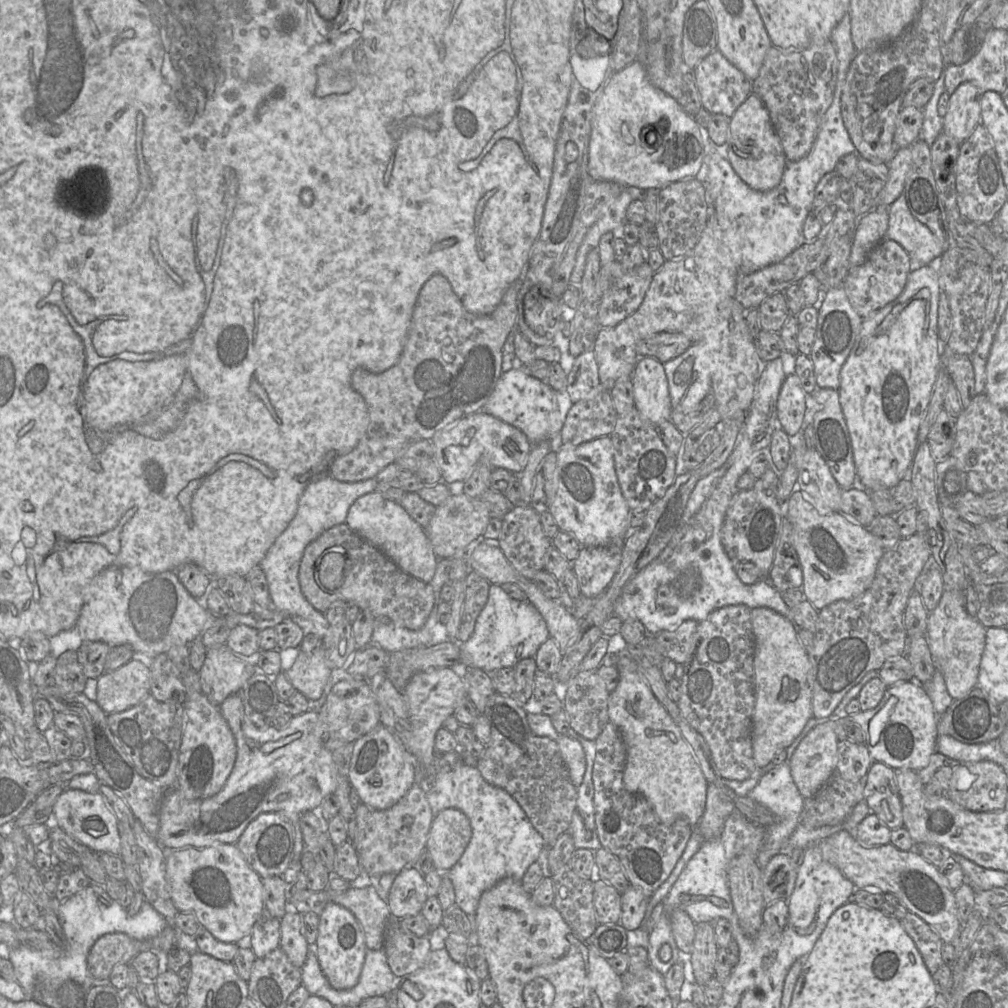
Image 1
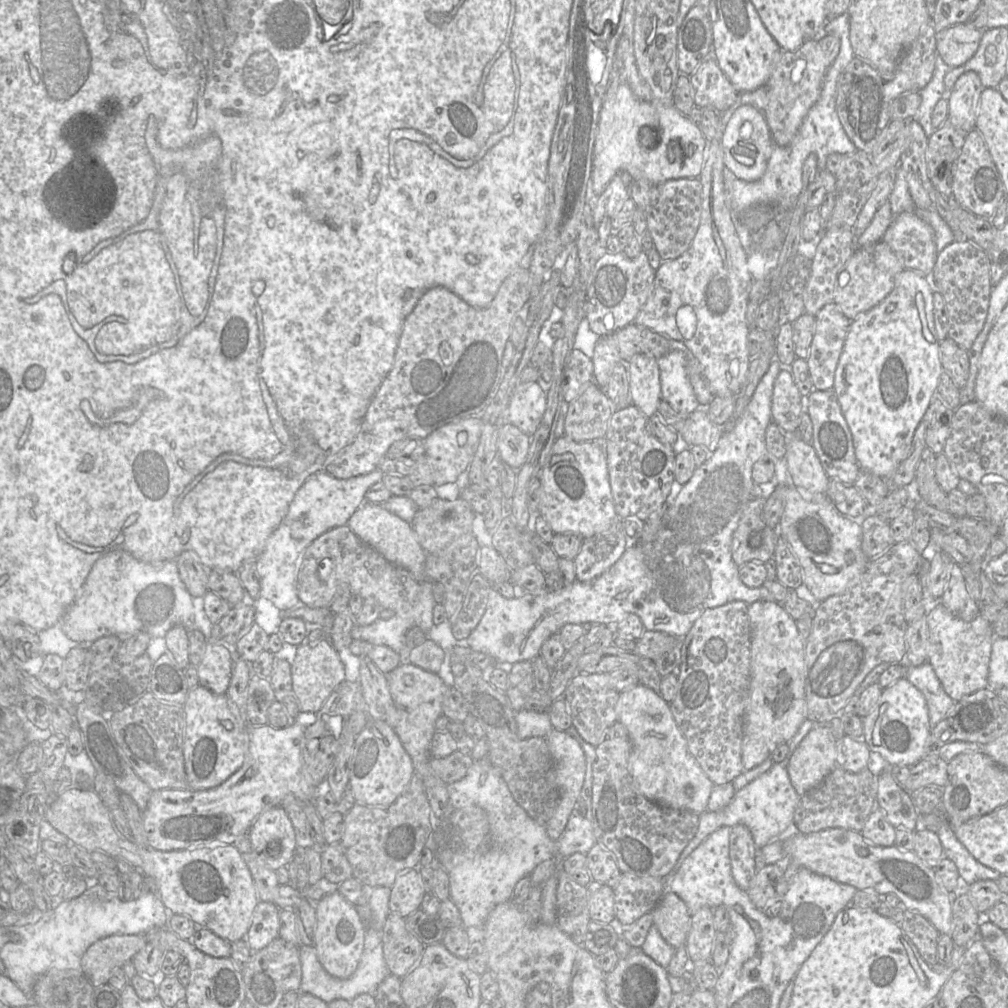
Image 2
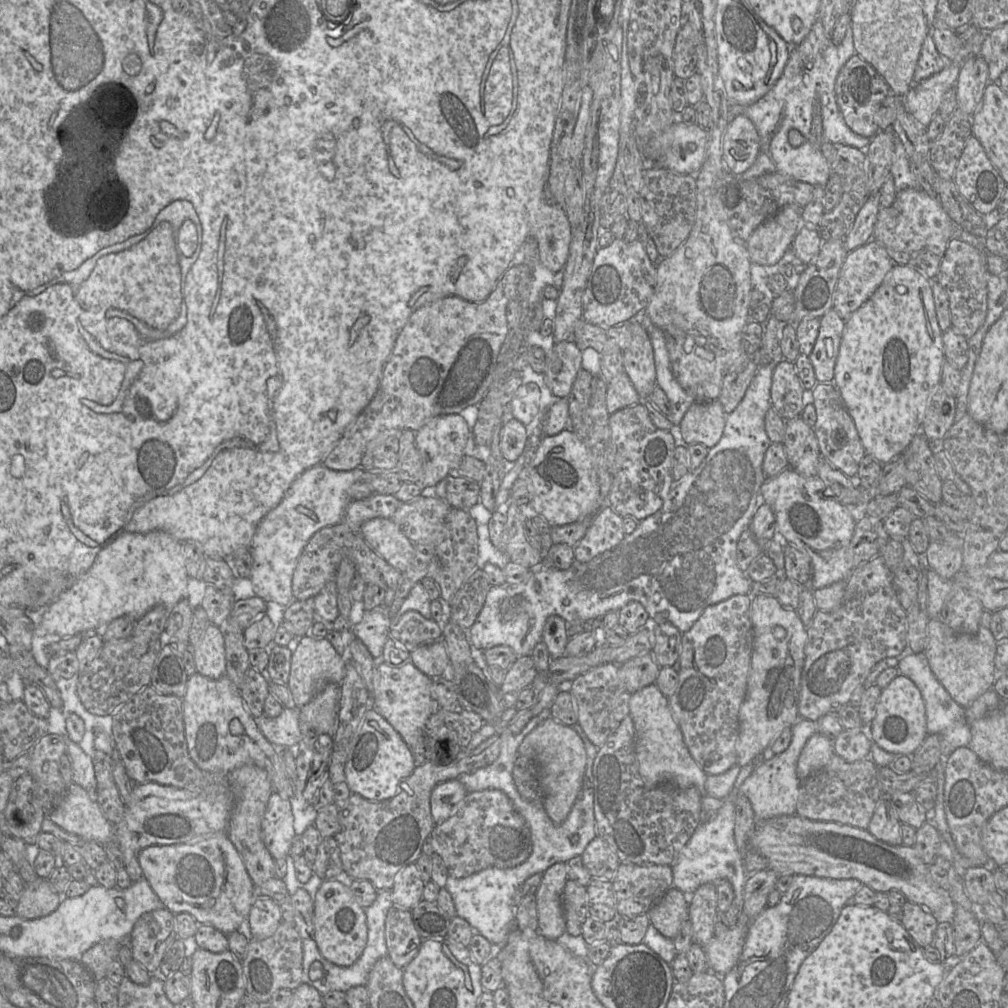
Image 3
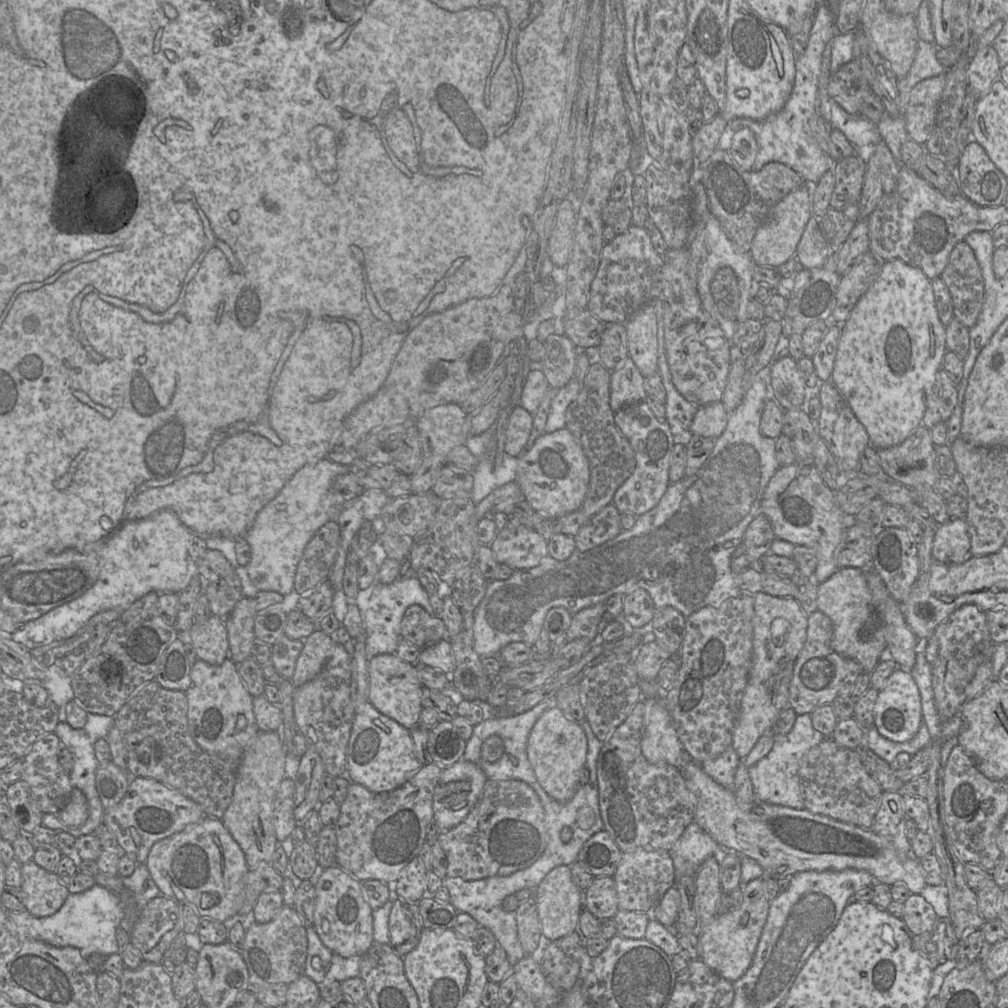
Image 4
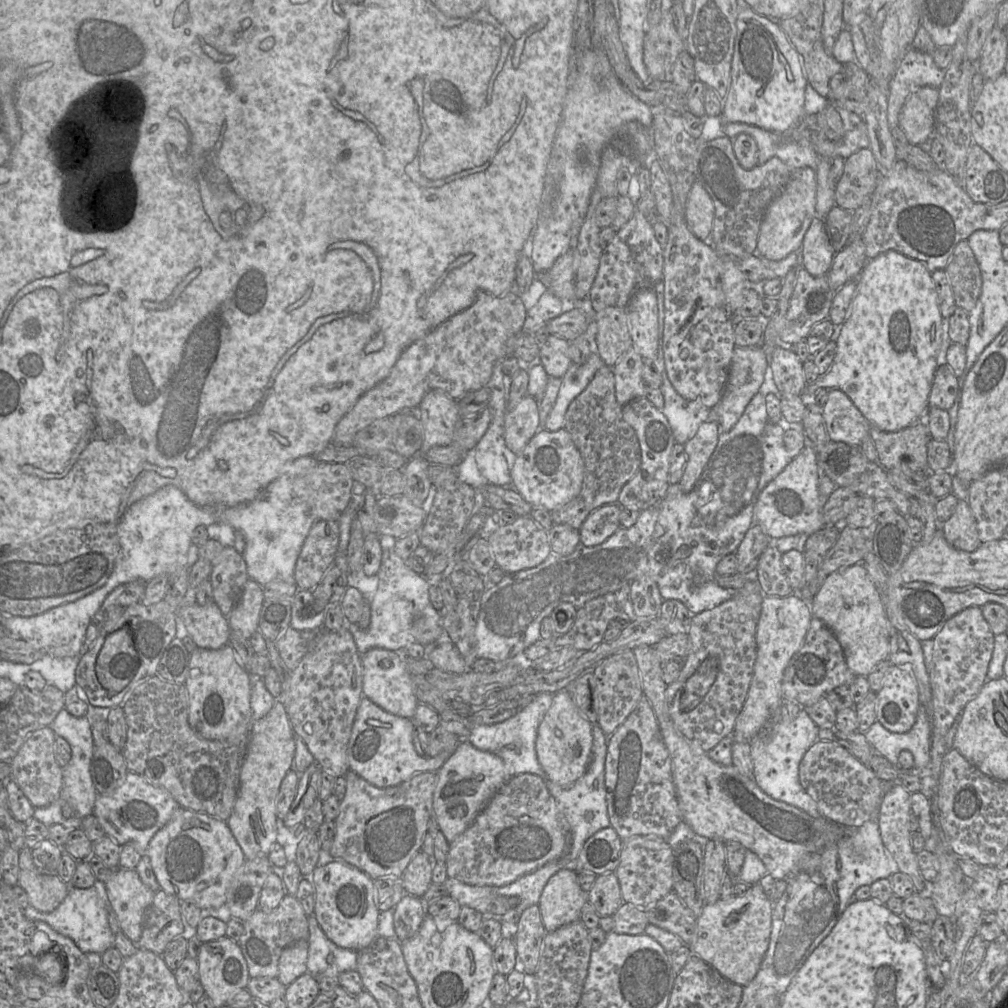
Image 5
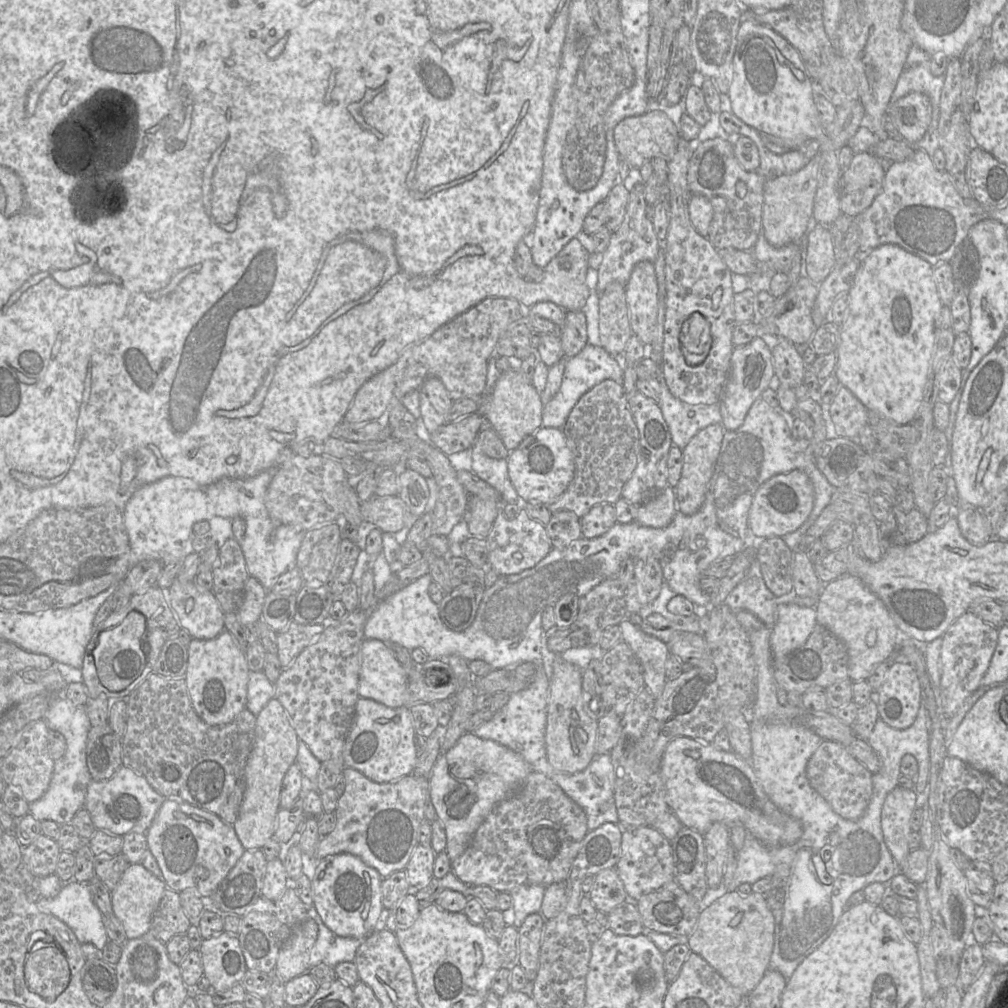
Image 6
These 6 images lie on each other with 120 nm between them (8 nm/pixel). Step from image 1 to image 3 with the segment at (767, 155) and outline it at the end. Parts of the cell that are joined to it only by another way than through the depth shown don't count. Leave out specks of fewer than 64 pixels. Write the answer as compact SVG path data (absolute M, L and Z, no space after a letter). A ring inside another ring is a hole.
M744 115L731 120L723 138L724 168L740 175L755 162L760 150L760 137L753 122Z

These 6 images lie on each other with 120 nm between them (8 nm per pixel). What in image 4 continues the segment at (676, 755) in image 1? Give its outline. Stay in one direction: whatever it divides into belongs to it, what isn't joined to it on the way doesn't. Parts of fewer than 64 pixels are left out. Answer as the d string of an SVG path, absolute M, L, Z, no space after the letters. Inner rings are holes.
M664 696L663 700L644 699L643 704L642 755L650 764L669 764L682 769L691 759L678 738Z

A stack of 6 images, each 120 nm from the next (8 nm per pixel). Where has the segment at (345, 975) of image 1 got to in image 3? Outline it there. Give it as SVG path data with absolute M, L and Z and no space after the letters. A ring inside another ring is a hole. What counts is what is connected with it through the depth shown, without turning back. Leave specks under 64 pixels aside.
M323 881L314 895L314 934L321 955L329 962L349 967L363 953L368 937L365 909L356 901L347 881Z

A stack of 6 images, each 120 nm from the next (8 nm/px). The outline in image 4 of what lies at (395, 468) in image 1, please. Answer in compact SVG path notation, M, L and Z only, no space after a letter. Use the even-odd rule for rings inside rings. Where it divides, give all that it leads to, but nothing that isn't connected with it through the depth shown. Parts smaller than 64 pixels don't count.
M328 458L307 464L258 512L244 538L250 546L250 561L246 570L259 591L275 591L283 596L296 594L293 585L297 565L306 545L319 528L330 520L337 520L332 485L337 476L347 472L349 466Z

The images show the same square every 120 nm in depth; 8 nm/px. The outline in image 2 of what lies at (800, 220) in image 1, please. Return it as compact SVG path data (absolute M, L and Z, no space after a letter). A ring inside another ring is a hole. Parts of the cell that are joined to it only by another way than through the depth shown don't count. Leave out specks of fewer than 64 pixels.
M848 12L828 20L825 24L824 32L837 35L840 38L840 50L825 74L819 99L804 118L793 141L788 146L774 144L766 171L757 181L748 182L739 179L730 169L724 166L723 182L726 205L731 211L731 218L735 227L736 223L739 223L738 214L755 204L775 204L779 207L779 215L781 212L791 212L803 190L802 169L805 160L811 153L817 155L816 177L819 176L827 192L835 192L836 178L826 168L827 157L832 153L852 154L858 150L847 136L837 113L837 82L842 71L855 57L850 42L850 19Z

